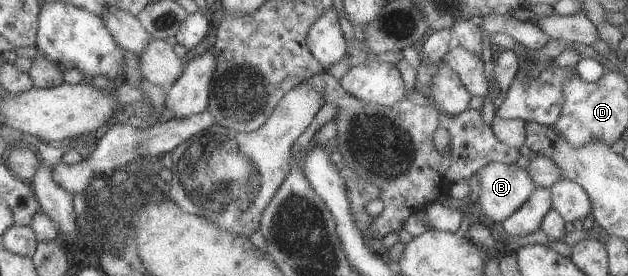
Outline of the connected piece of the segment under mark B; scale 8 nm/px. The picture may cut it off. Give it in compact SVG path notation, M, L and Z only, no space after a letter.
M488 163L474 174L478 181L480 213L489 223L507 219L536 187L516 163Z

